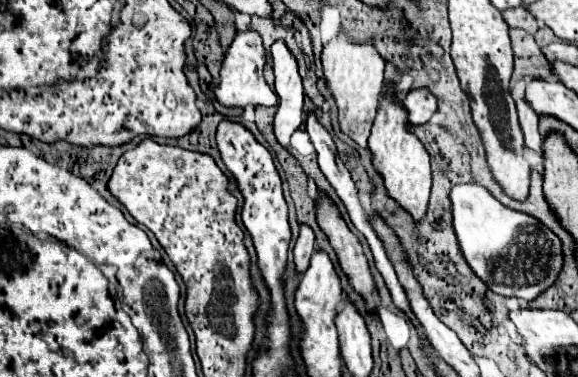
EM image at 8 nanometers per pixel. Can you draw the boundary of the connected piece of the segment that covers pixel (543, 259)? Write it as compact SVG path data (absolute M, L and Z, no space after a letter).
M478 183L456 185L450 191L454 231L472 271L488 283L494 293L534 301L554 285L562 273L562 241L536 217L502 205Z

